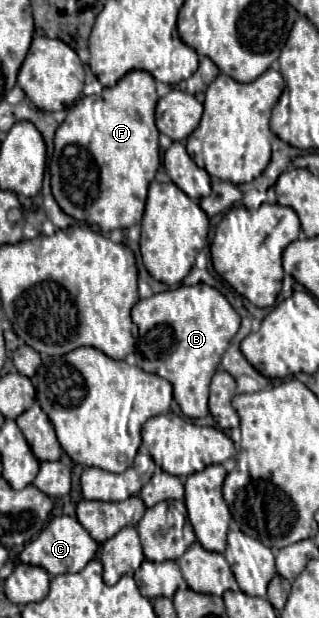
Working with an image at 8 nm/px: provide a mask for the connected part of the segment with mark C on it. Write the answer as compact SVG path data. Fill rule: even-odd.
M59 515L49 521L49 525L41 531L41 535L31 541L19 559L29 565L39 565L49 571L49 575L61 575L61 573L77 573L81 571L97 553L99 543L85 531L85 527L77 521L77 517Z

